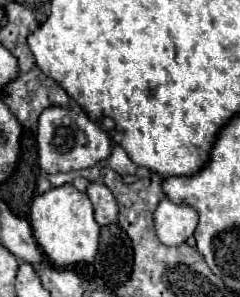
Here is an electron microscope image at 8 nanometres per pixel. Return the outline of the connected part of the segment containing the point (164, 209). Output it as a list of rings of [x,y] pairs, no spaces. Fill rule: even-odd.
[[[164,198],[154,212],[156,236],[166,246],[180,246],[198,226],[198,214],[188,204],[176,204]]]

